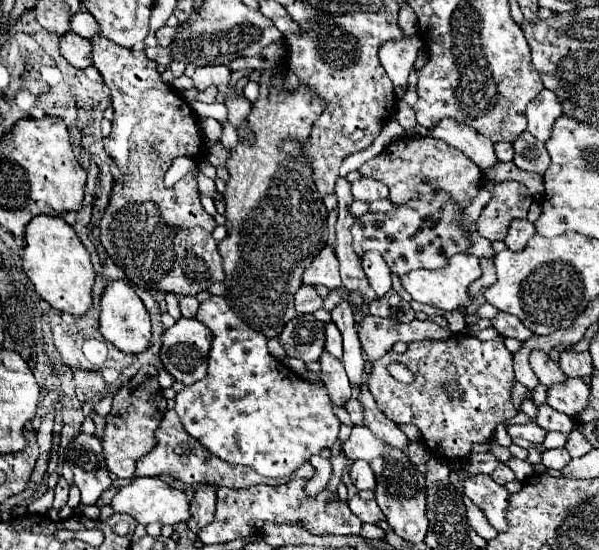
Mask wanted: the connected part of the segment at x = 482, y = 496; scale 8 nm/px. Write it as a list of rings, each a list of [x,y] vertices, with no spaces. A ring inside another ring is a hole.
[[[468,476],[464,480],[464,494],[484,512],[490,526],[498,532],[508,530],[506,508],[508,508],[508,490],[496,484],[490,476]]]

